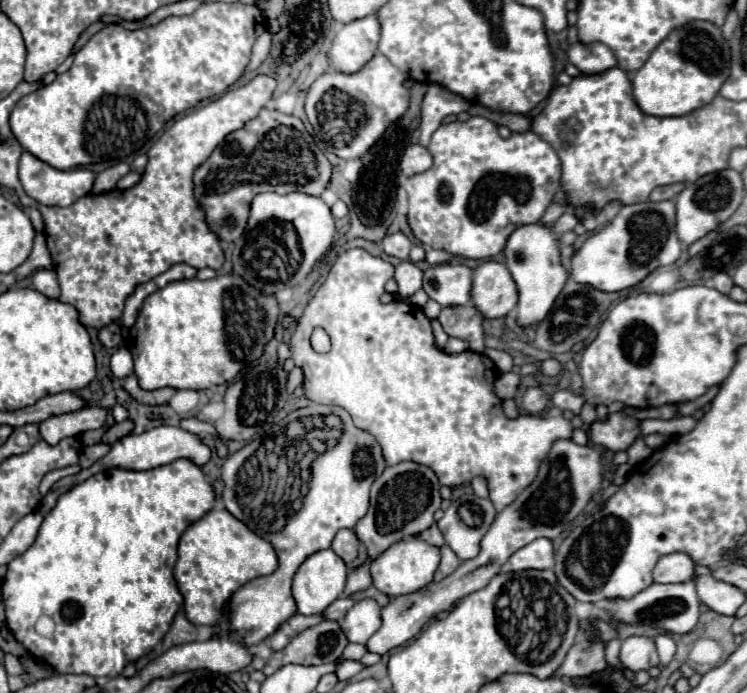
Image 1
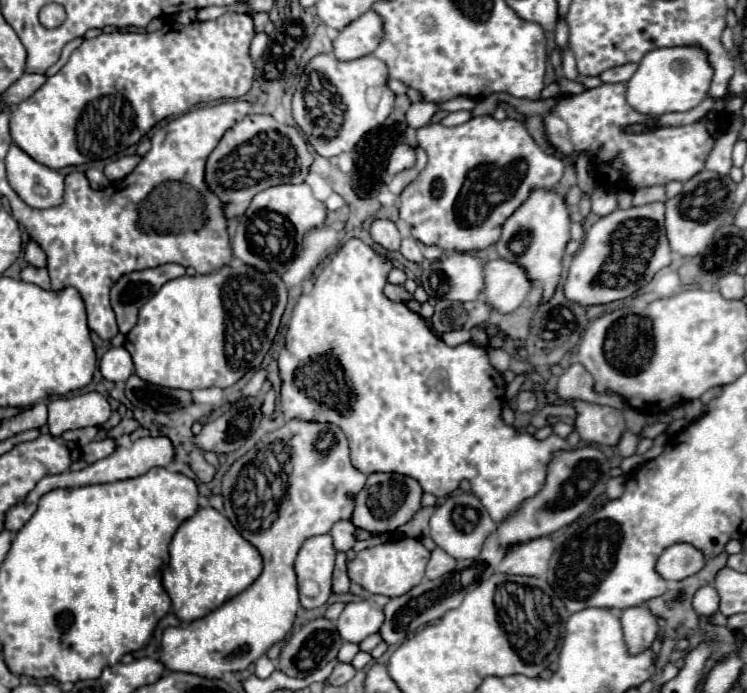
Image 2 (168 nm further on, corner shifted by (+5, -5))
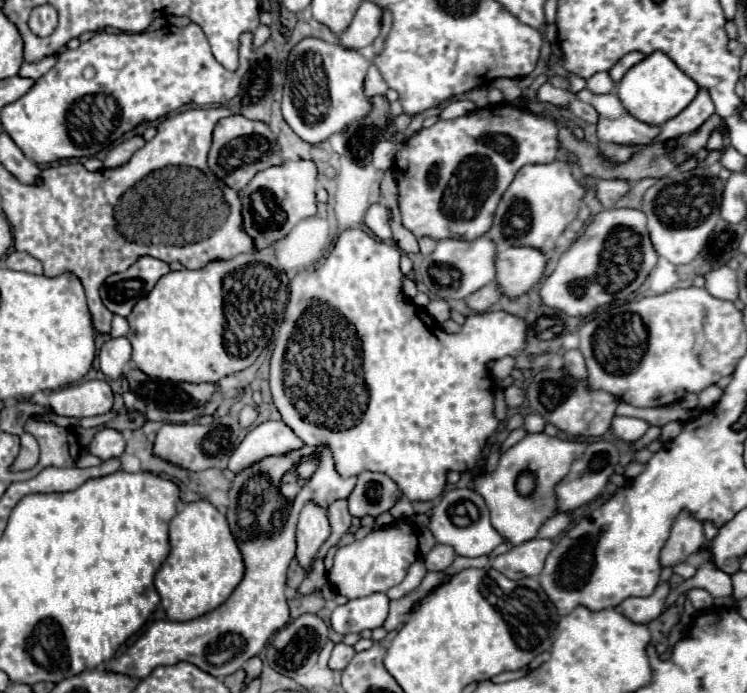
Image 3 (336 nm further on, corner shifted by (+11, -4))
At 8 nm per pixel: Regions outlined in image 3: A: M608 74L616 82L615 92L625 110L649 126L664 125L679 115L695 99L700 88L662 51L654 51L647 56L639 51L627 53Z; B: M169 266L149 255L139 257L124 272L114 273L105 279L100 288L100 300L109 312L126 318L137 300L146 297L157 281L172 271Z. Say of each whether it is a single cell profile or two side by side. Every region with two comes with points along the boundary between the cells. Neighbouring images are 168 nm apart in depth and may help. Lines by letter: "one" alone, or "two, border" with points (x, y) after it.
A: two, border (646, 56), (637, 62), (617, 84)
B: one

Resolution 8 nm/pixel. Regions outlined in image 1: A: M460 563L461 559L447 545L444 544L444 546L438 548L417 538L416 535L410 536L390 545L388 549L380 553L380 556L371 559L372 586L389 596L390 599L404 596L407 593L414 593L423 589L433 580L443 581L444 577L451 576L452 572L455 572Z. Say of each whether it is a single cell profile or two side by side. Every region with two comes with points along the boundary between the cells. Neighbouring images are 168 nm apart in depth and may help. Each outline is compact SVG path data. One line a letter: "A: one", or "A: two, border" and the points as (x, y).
A: two, border (439, 548), (440, 558), (433, 579)

